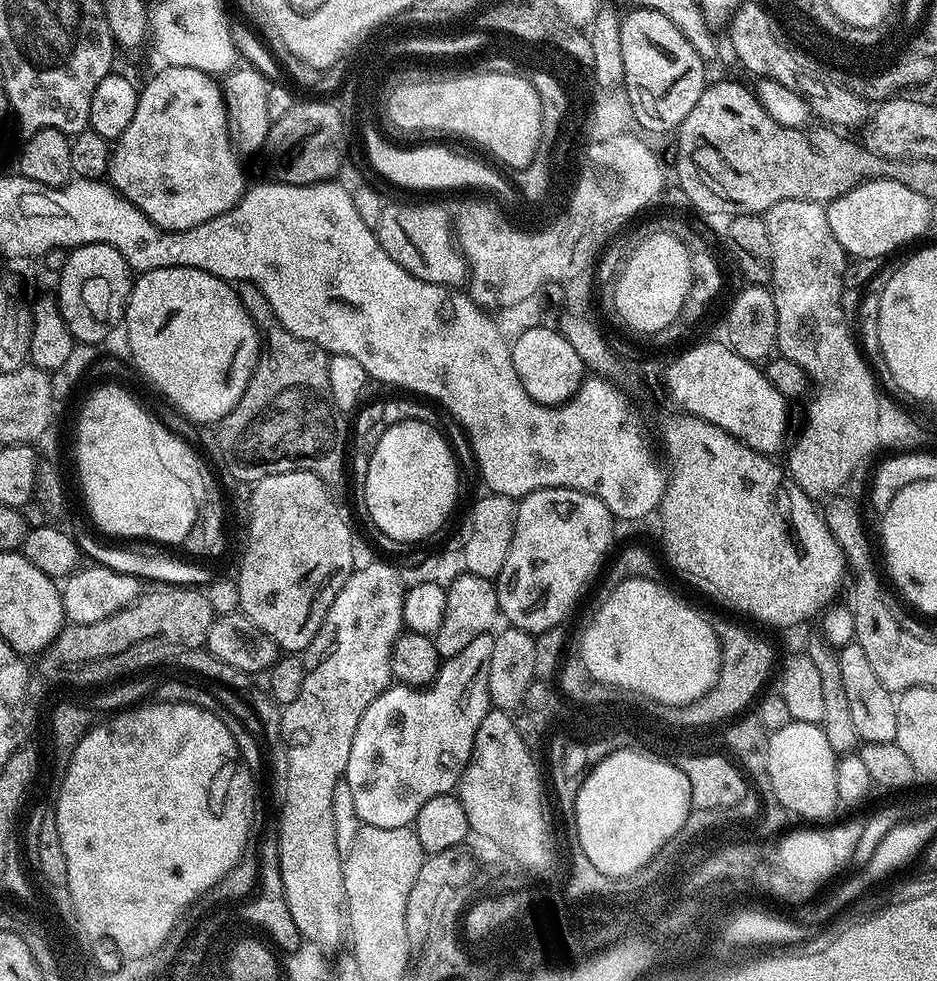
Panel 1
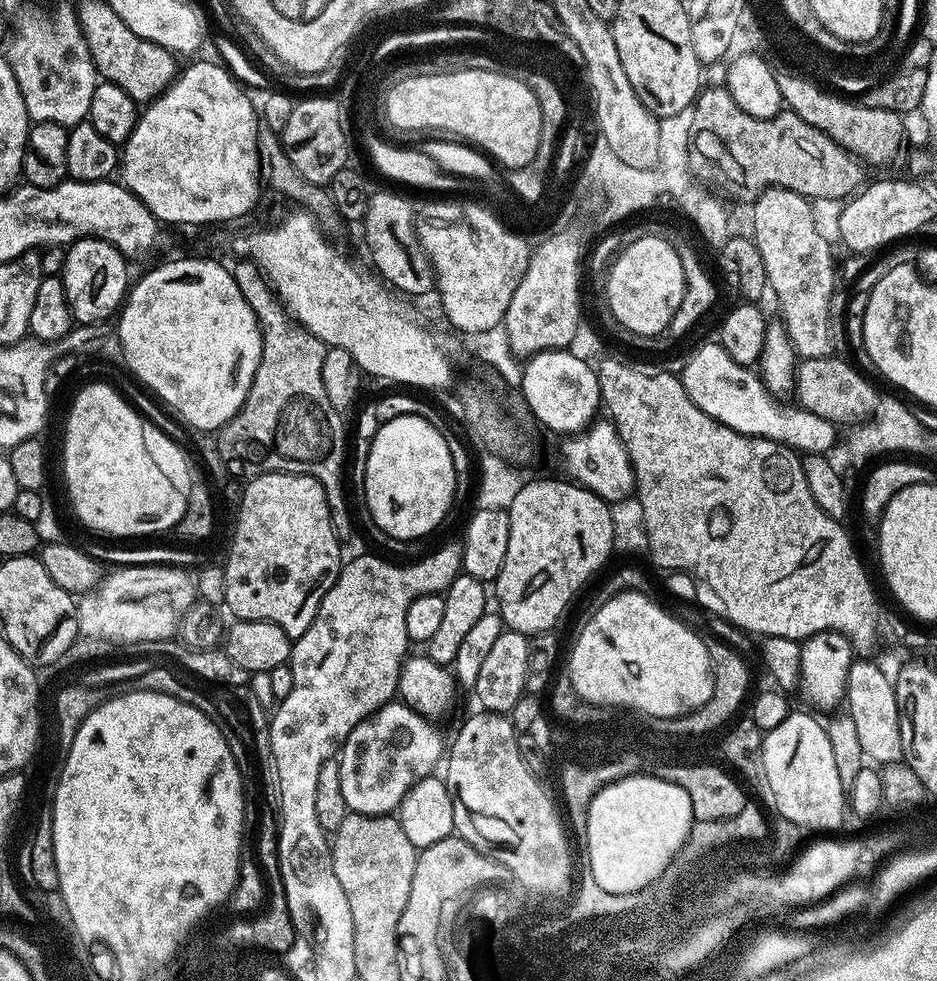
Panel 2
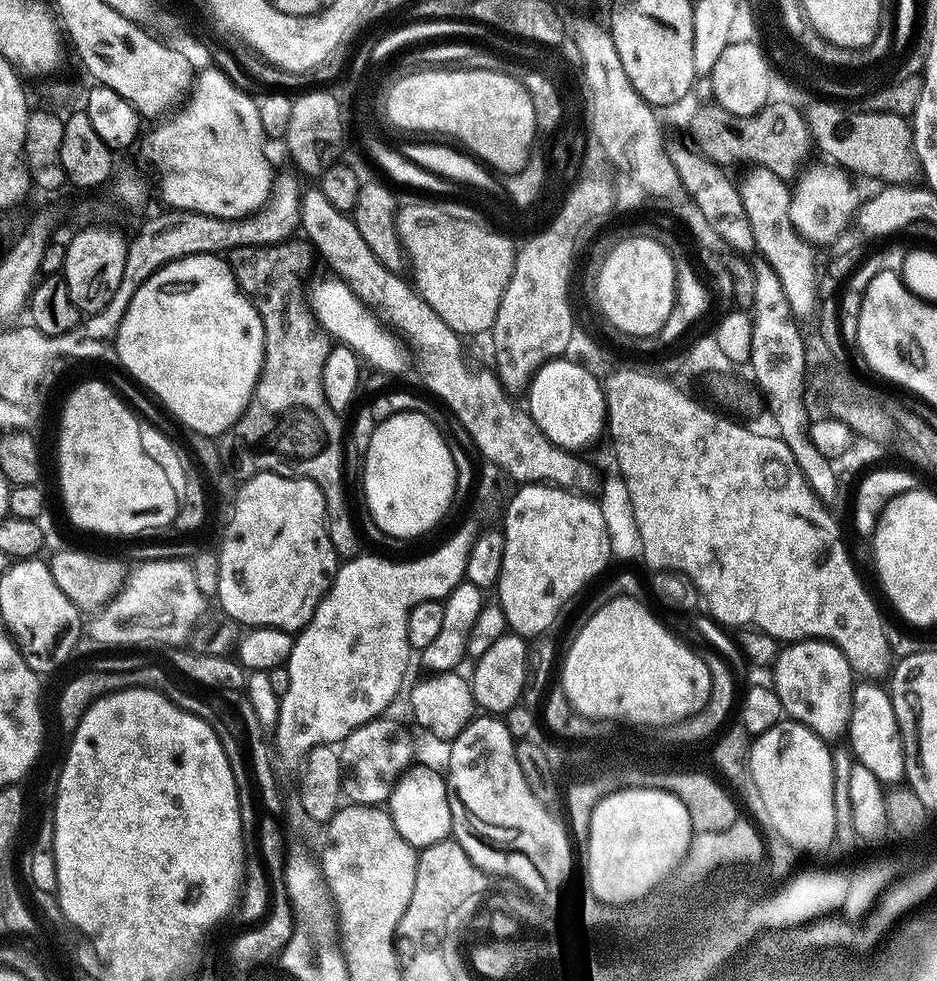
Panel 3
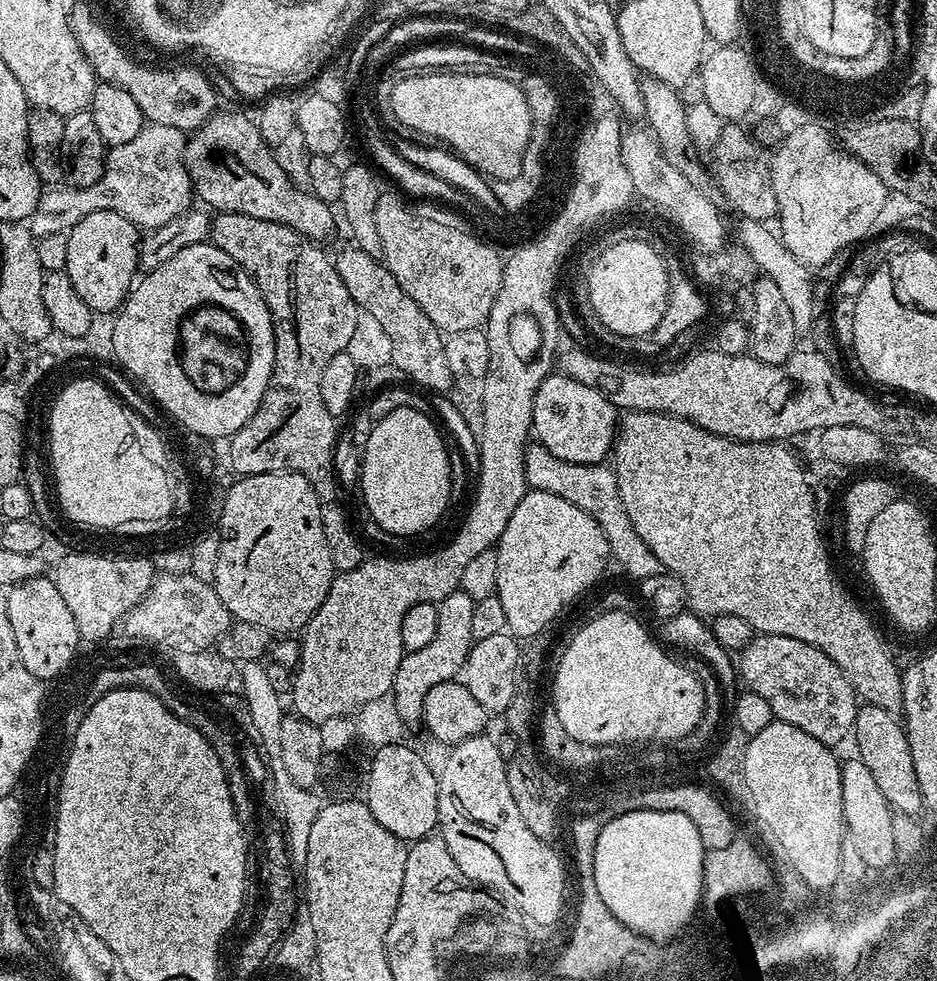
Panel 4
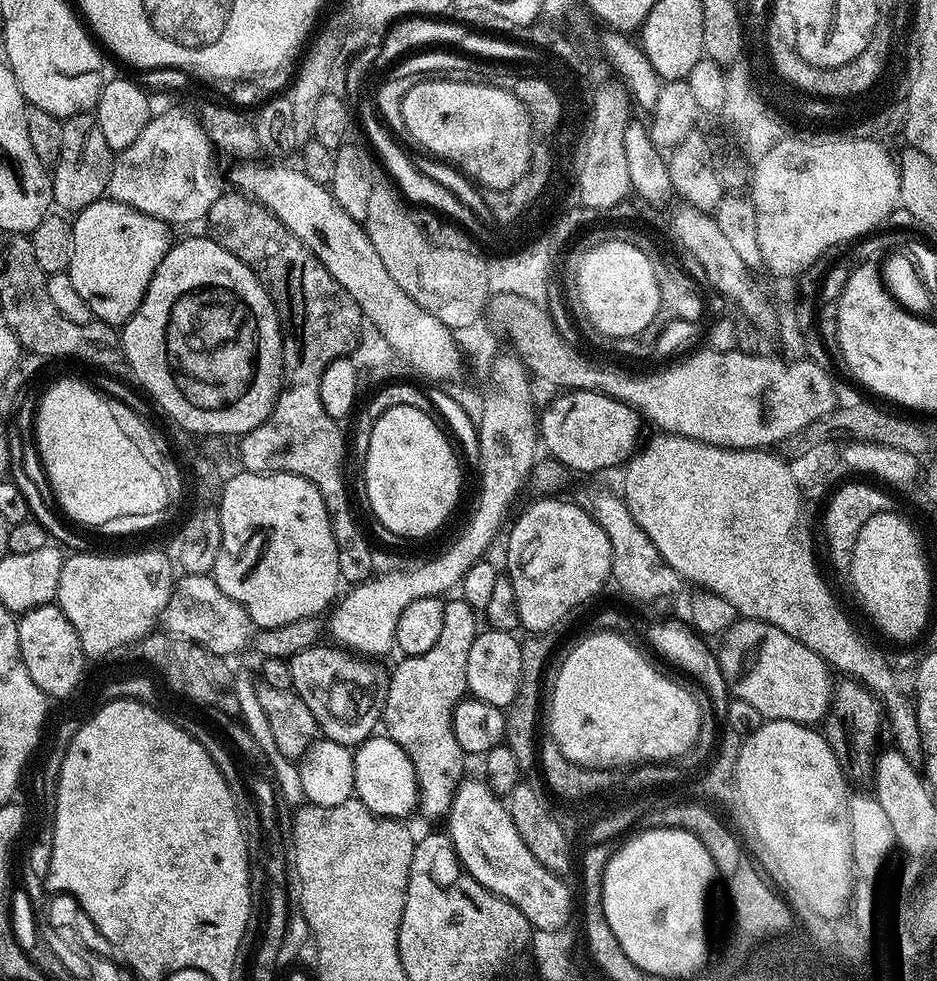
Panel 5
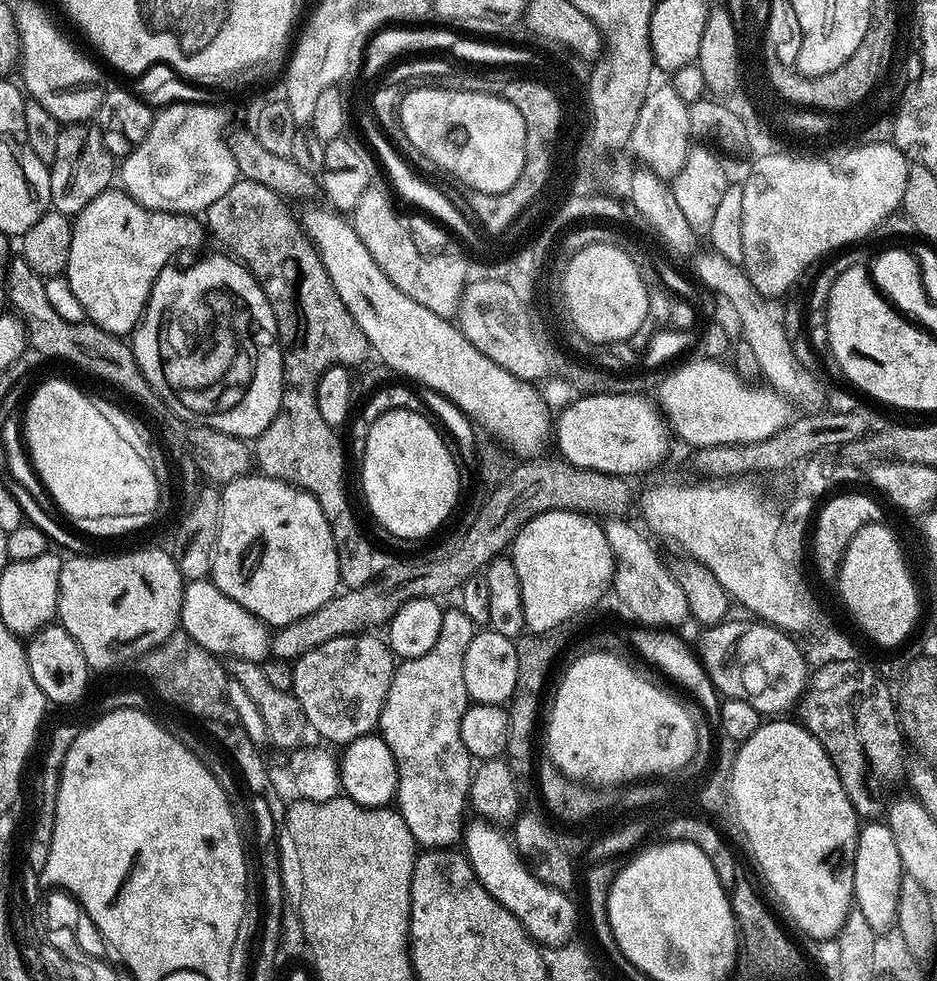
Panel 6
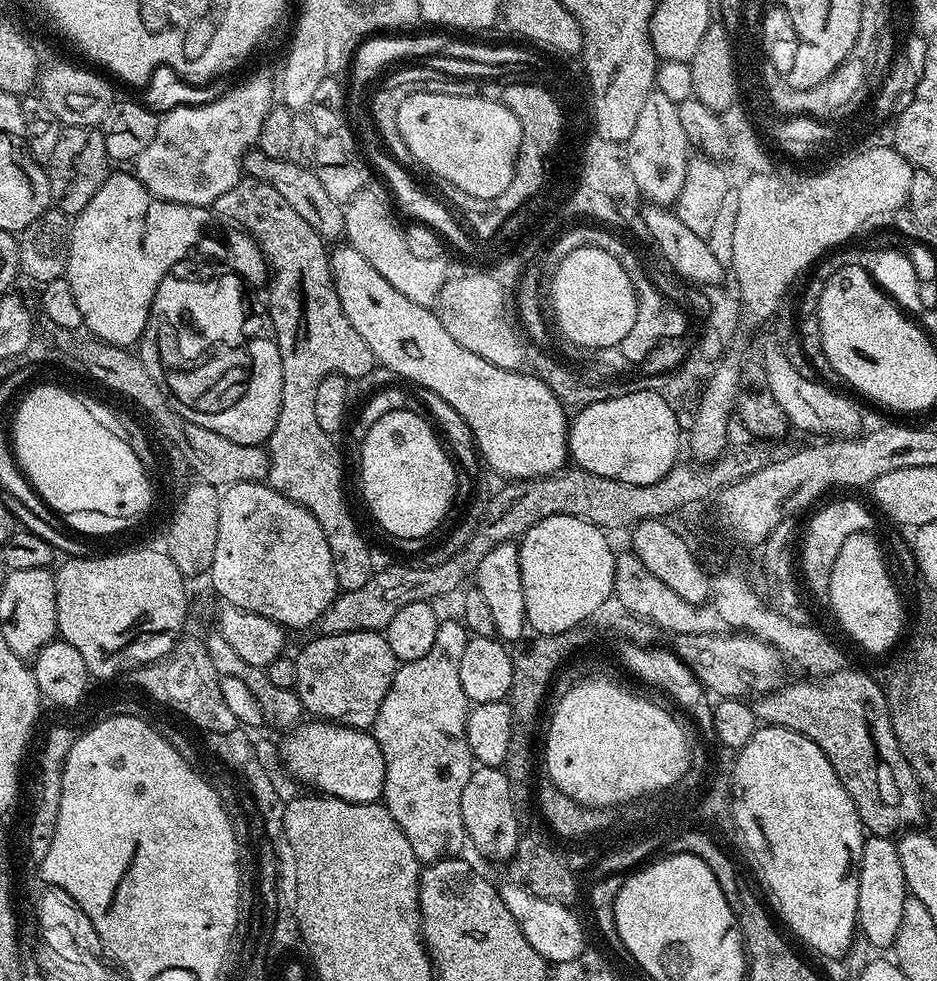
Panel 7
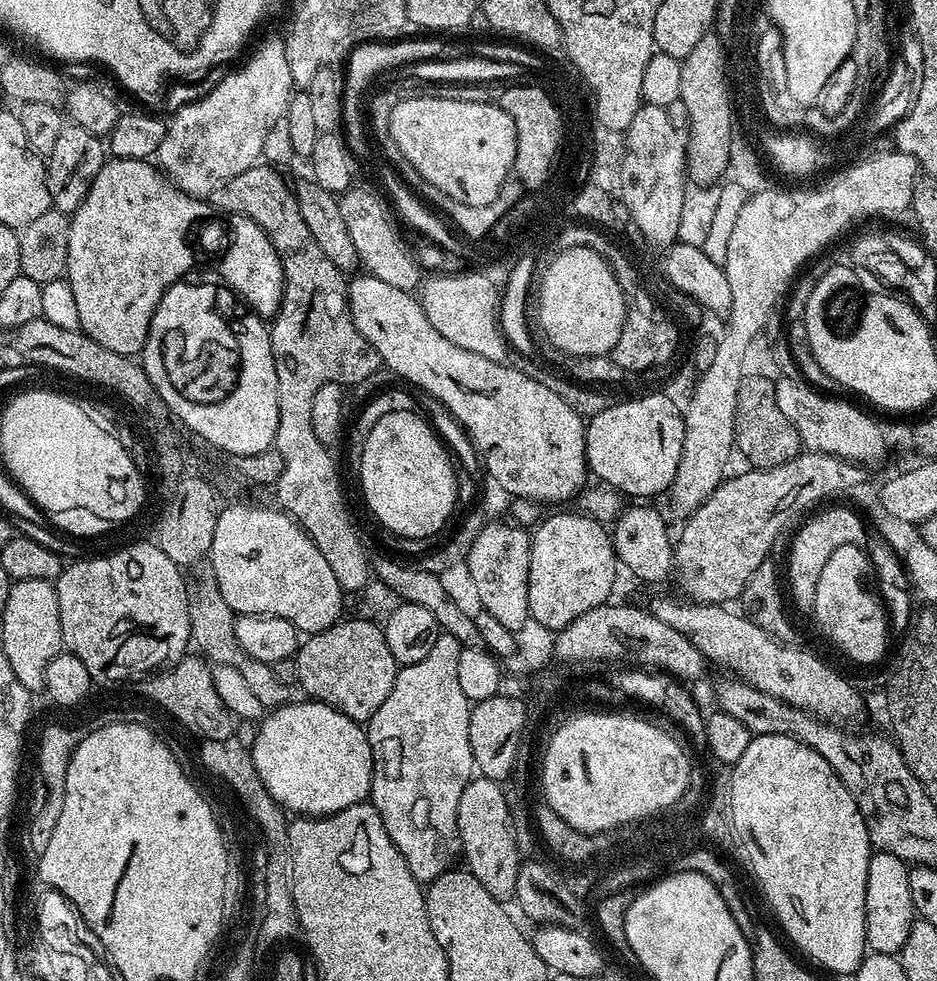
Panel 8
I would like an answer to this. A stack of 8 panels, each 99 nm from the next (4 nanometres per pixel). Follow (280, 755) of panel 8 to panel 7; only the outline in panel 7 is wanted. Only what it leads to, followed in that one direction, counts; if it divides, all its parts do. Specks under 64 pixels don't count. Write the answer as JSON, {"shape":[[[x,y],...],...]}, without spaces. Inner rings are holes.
{"shape":[[[319,718],[301,722],[287,733],[284,740],[284,760],[288,763],[288,772],[296,780],[309,784],[309,789],[326,796],[336,796],[340,800],[349,800],[355,804],[371,804],[384,795],[384,759],[375,735],[371,731],[358,728],[346,728],[343,724],[325,722]]]}

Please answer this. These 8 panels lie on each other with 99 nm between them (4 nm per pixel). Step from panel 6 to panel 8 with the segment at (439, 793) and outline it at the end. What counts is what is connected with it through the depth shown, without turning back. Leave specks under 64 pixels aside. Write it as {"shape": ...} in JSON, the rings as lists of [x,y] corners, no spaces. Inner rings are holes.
{"shape":[[[442,634],[434,642],[434,647],[430,649],[430,654],[422,658],[422,662],[403,665],[397,671],[394,678],[394,690],[386,697],[386,702],[378,706],[378,710],[372,719],[367,721],[366,731],[370,750],[372,751],[372,790],[370,793],[370,803],[378,810],[382,822],[386,826],[386,834],[398,846],[402,858],[410,866],[410,874],[420,881],[421,885],[427,886],[433,880],[437,880],[446,871],[453,867],[455,860],[459,861],[462,856],[460,846],[460,831],[458,830],[458,798],[462,798],[462,790],[474,779],[474,765],[472,763],[472,751],[470,750],[470,696],[462,690],[462,685],[458,683],[458,658],[460,657],[461,645],[458,639]]]}

